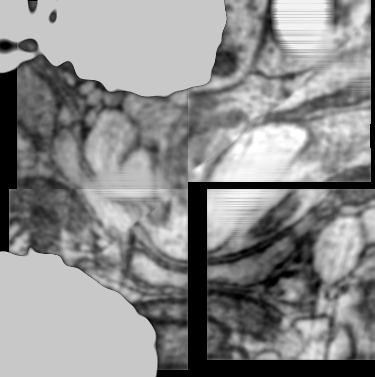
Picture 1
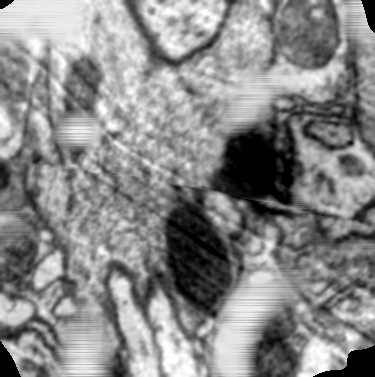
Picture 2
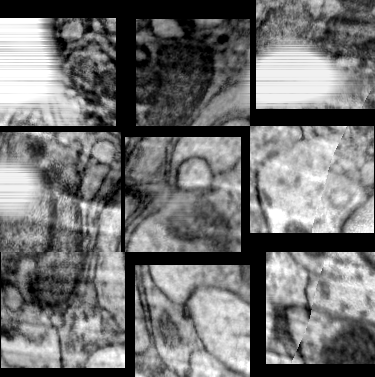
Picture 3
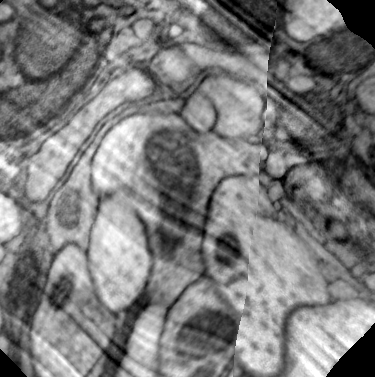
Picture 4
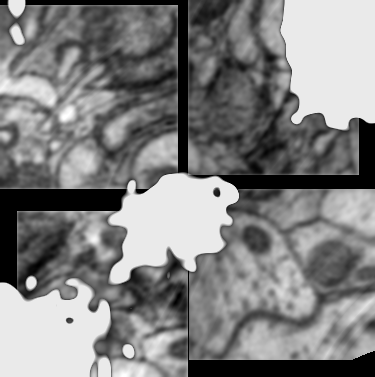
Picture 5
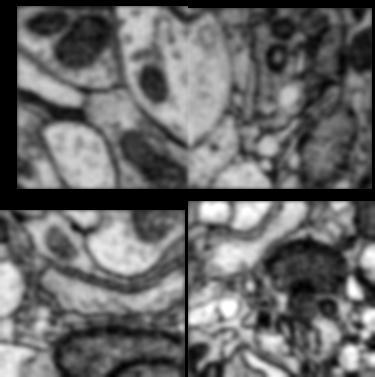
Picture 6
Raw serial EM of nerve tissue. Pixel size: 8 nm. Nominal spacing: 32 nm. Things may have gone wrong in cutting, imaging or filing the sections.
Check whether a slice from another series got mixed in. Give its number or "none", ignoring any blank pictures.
2

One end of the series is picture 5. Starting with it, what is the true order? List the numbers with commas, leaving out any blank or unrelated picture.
5, 4, 6, 3, 1

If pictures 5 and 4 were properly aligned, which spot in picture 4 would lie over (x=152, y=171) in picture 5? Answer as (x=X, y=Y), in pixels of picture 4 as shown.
(x=156, y=129)

